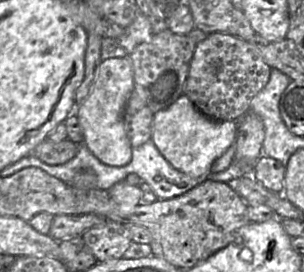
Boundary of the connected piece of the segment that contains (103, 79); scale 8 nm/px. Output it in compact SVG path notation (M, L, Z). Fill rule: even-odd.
M130 57L106 59L100 64L91 92L78 108L77 117L83 129L84 142L105 165L122 167L131 161L132 146L125 129L124 110L133 90L134 74Z

